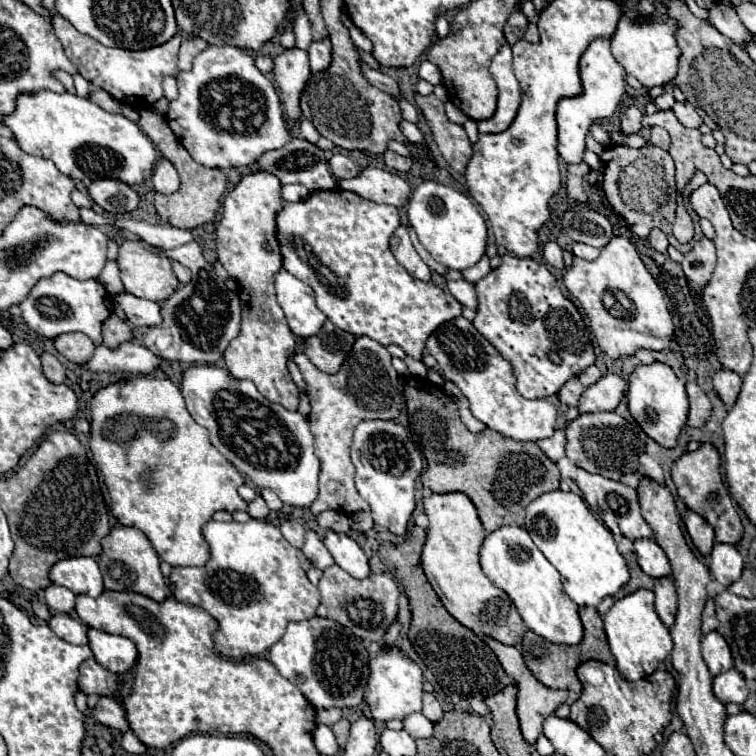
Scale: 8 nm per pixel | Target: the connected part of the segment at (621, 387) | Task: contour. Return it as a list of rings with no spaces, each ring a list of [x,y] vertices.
[[[608,373],[598,383],[590,385],[580,399],[580,413],[596,413],[596,411],[614,411],[624,397],[626,381],[620,375]]]

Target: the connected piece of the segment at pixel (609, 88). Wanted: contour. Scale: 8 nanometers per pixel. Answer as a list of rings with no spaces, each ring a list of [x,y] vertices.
[[[596,39],[584,51],[580,59],[580,83],[582,93],[574,97],[564,97],[558,101],[556,123],[558,123],[558,153],[566,163],[580,163],[586,151],[586,135],[594,121],[612,117],[622,95],[624,95],[624,69],[610,53],[610,41]]]

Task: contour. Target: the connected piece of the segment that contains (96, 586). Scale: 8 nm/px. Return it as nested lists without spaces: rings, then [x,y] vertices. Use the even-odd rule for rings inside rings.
[[[70,557],[58,561],[50,571],[50,579],[76,595],[86,593],[90,597],[98,597],[104,591],[102,573],[94,557]]]

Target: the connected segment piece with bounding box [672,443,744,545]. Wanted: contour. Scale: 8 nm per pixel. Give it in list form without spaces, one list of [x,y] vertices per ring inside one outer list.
[[[710,443],[700,445],[692,453],[688,451],[688,453],[680,455],[672,465],[672,481],[676,485],[680,499],[686,503],[686,507],[692,509],[694,513],[698,513],[700,517],[704,517],[712,525],[718,543],[736,545],[742,539],[744,527],[742,527],[740,515],[736,511],[736,503],[734,503],[734,499],[730,501],[730,491],[722,481],[718,451]]]

